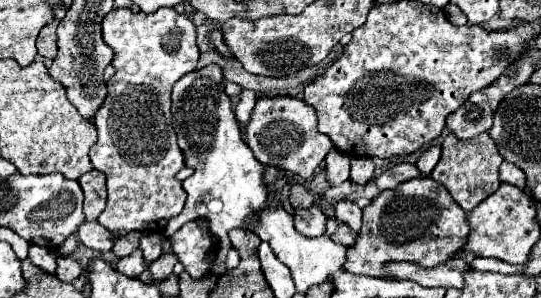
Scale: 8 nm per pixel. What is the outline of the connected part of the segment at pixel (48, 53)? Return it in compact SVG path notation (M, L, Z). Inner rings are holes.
M54 19L50 25L46 25L40 35L38 35L38 41L36 41L36 47L38 47L38 53L42 57L48 57L48 59L54 59L56 57L56 27L58 27L58 21Z

